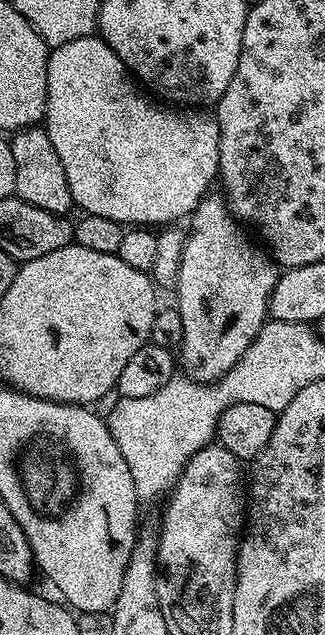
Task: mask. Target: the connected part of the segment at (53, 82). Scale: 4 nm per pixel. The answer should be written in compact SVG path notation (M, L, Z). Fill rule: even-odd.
M98 35L73 39L64 45L56 45L50 50L47 58L47 111L45 128L49 135L49 143L53 143L53 151L57 151L57 159L61 159L61 167L65 167L65 179L69 179L69 191L72 202L80 205L83 213L105 215L105 219L113 219L127 227L163 227L175 223L178 217L186 218L194 213L199 202L208 196L211 180L216 180L219 171L219 122L207 111L188 111L183 107L168 107L158 100L150 101L148 94L129 76L127 65Z

